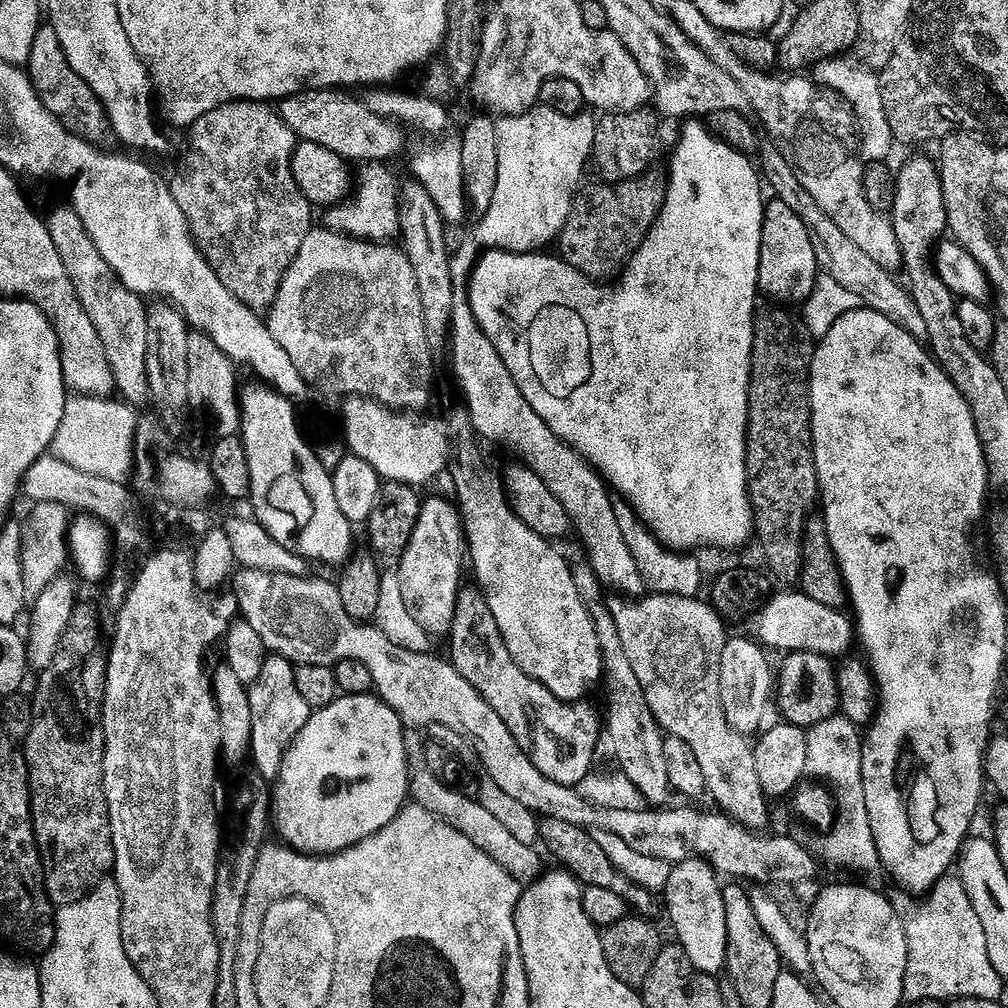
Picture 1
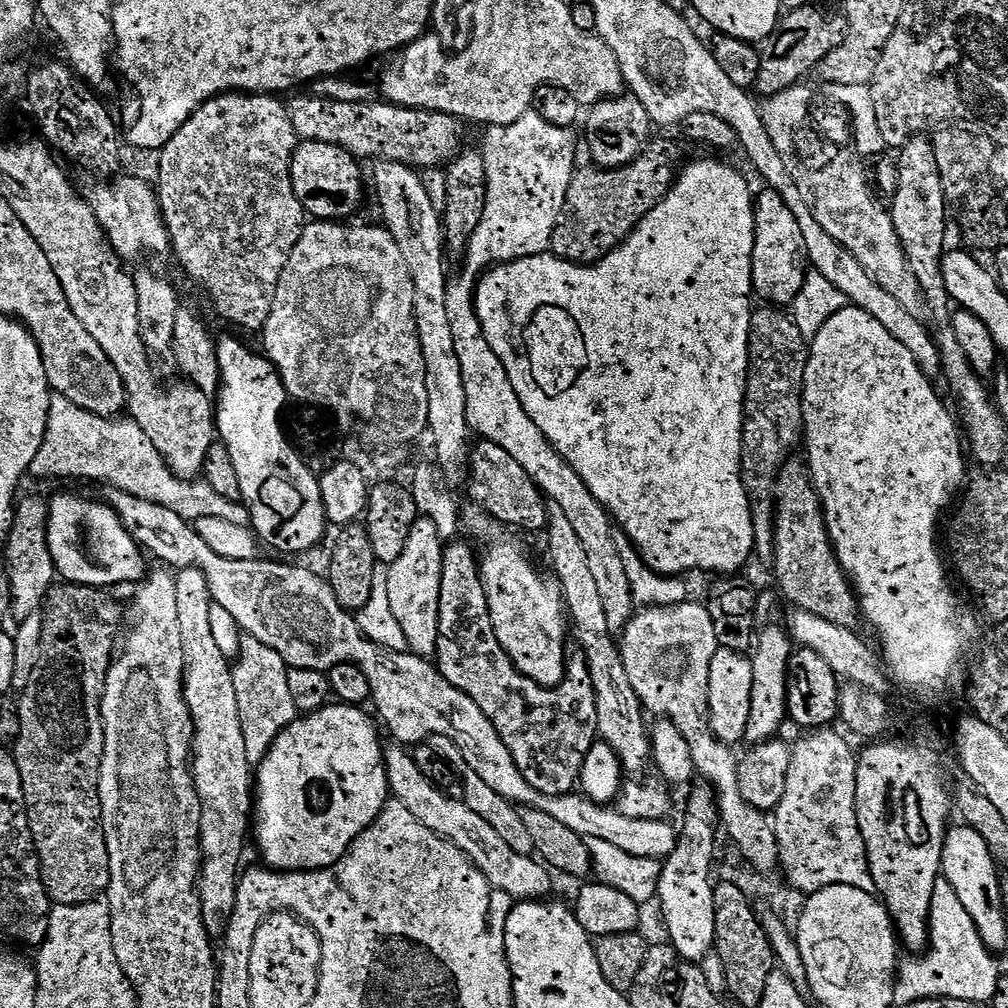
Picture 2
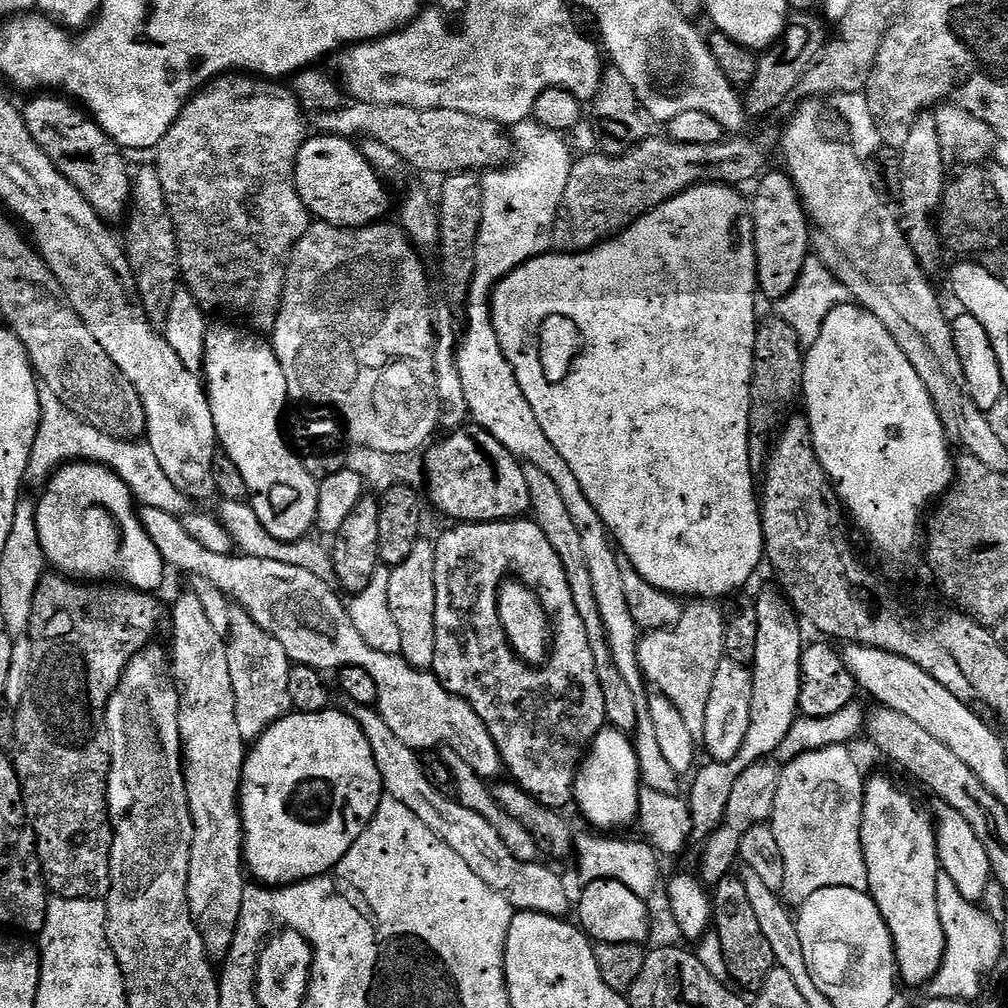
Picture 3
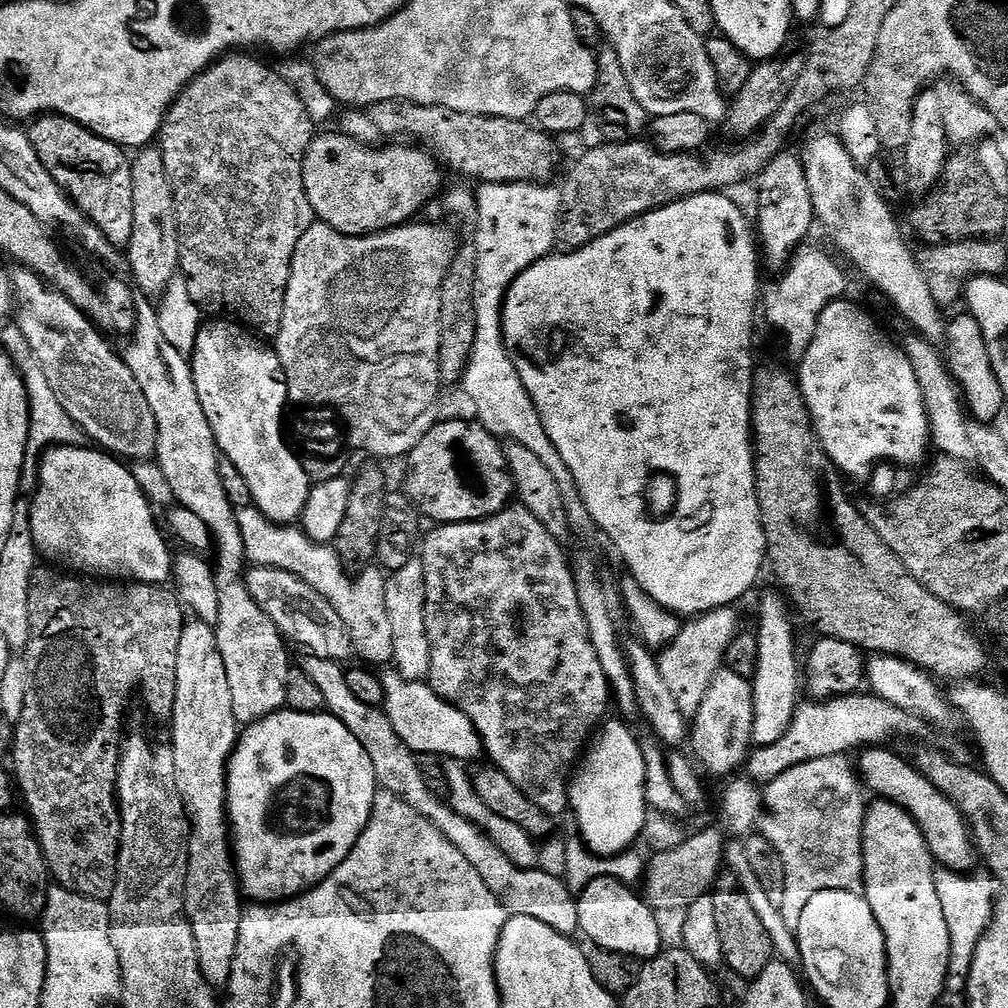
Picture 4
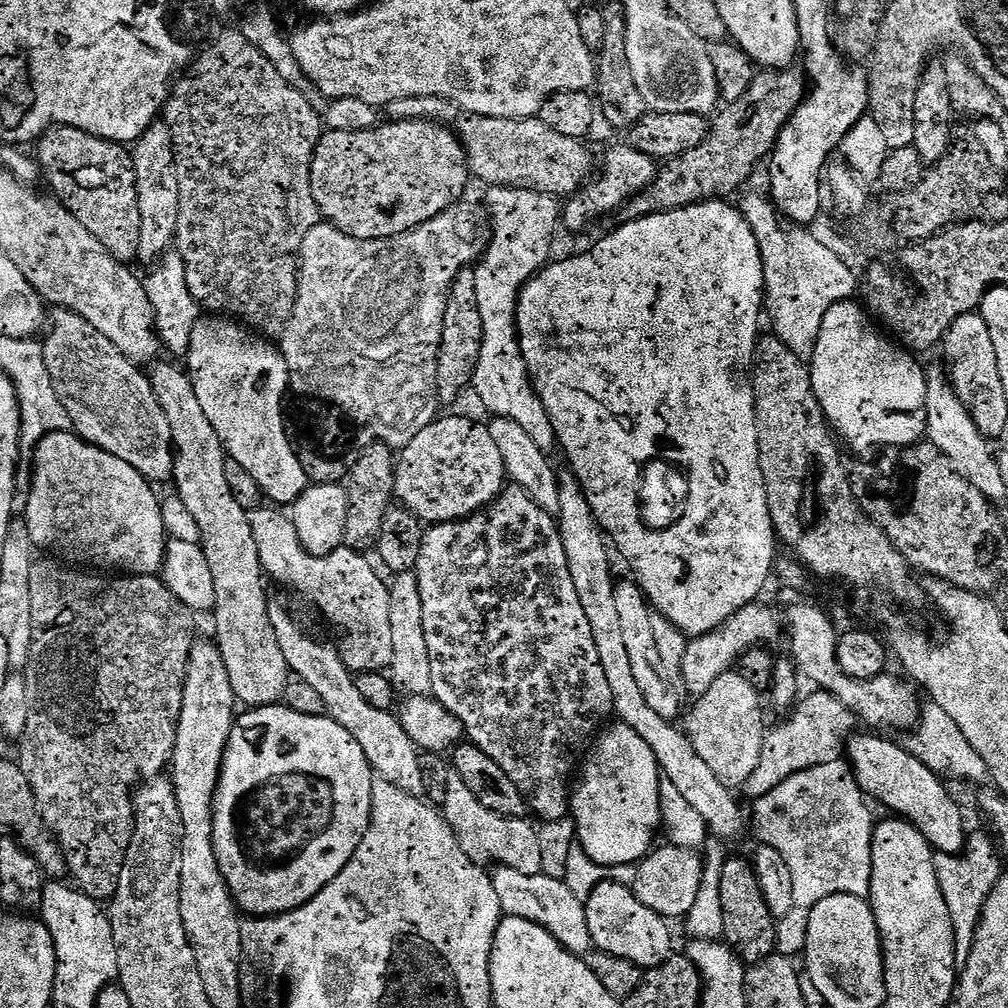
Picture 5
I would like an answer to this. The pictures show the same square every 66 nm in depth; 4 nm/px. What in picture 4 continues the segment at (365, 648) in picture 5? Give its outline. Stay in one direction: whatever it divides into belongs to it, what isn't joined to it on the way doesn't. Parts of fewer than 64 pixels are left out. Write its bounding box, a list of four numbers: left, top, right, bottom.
[236,506,394,666]

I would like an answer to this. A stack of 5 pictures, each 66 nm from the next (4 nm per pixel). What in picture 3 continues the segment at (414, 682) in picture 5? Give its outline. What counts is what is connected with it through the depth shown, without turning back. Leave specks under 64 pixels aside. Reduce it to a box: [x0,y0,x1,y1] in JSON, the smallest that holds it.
[388,540,434,669]

